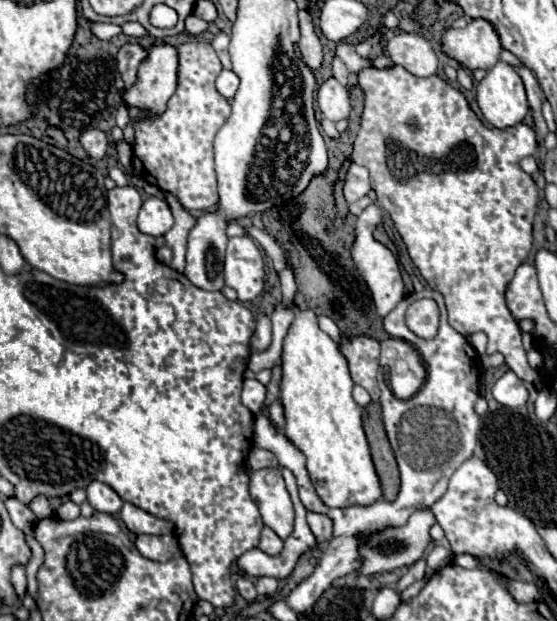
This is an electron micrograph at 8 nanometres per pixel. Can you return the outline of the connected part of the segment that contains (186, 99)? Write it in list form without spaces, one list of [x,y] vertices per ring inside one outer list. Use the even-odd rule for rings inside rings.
[[[184,42],[176,46],[178,52],[178,86],[174,96],[168,100],[168,108],[164,114],[156,116],[142,108],[130,108],[130,120],[134,126],[134,170],[142,174],[148,184],[154,184],[170,194],[174,194],[186,210],[208,210],[218,202],[216,192],[216,174],[214,174],[214,154],[212,154],[212,140],[218,128],[230,116],[230,104],[224,96],[218,94],[214,88],[214,80],[222,70],[222,64],[210,46],[210,42]]]

